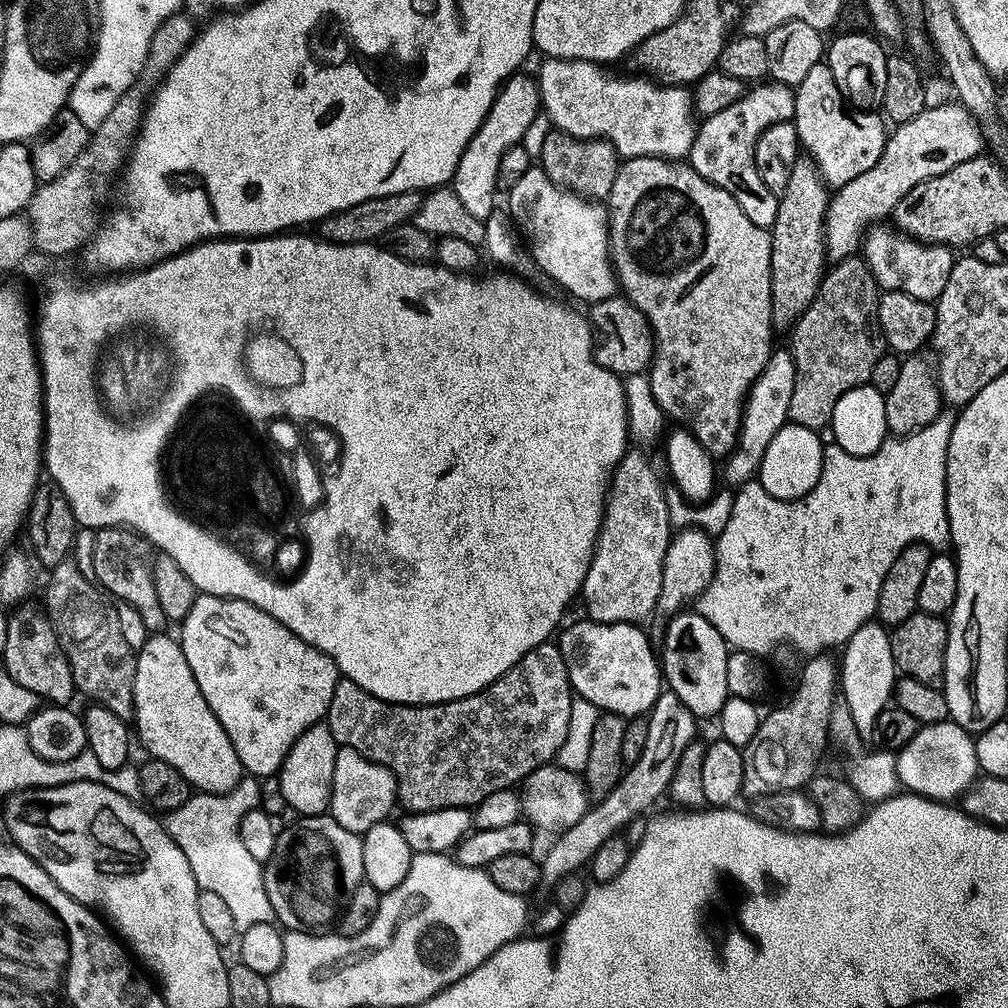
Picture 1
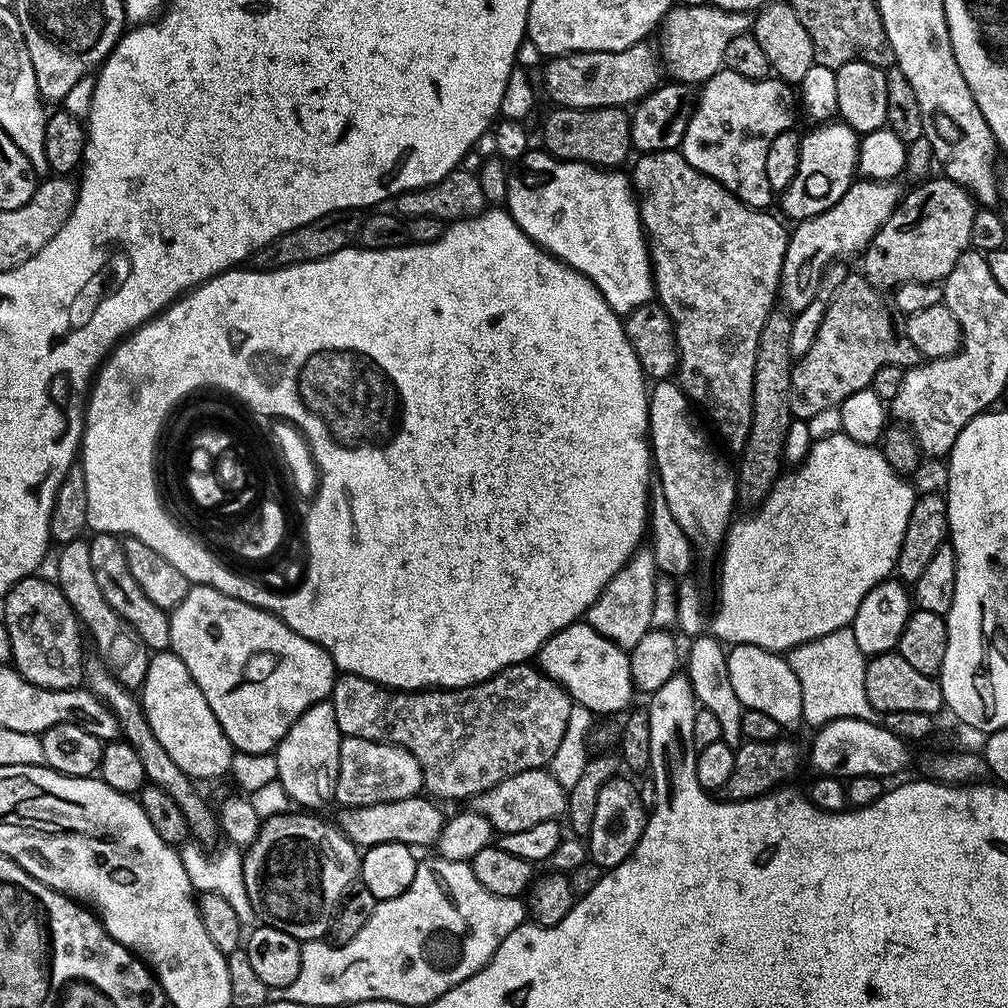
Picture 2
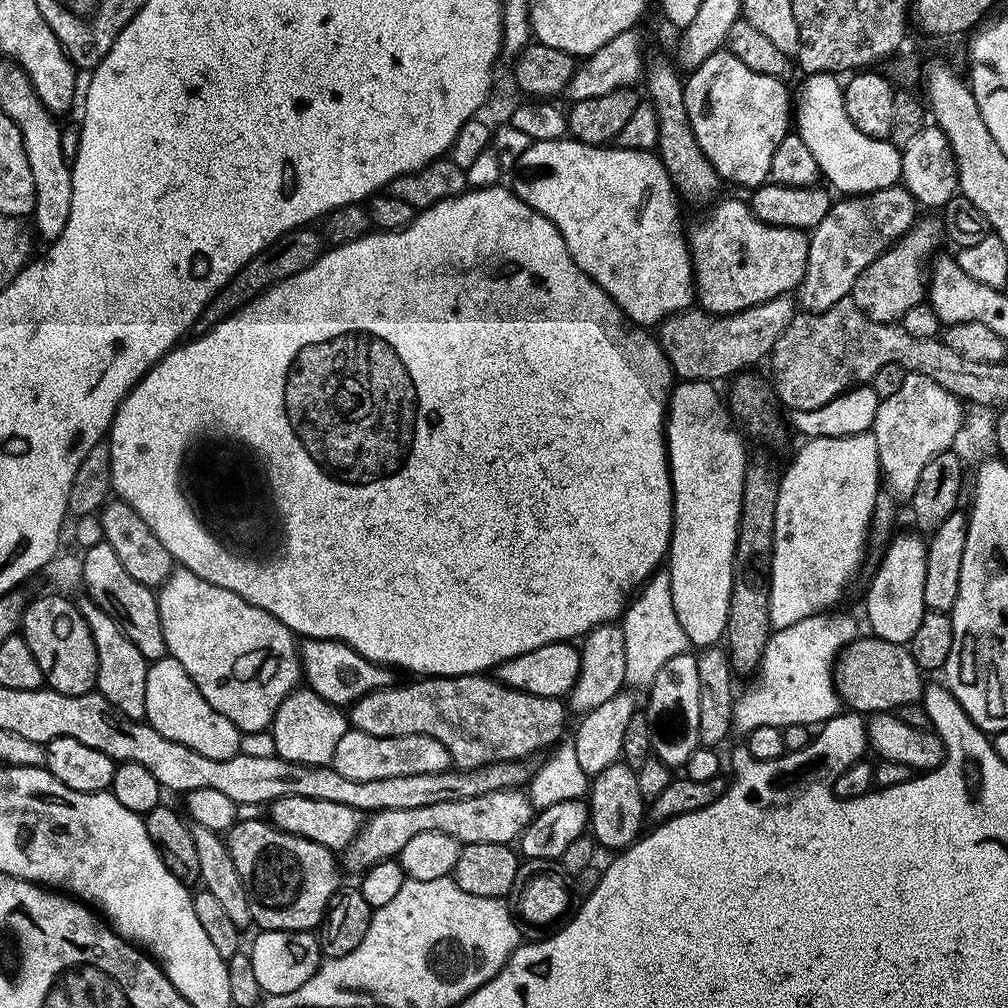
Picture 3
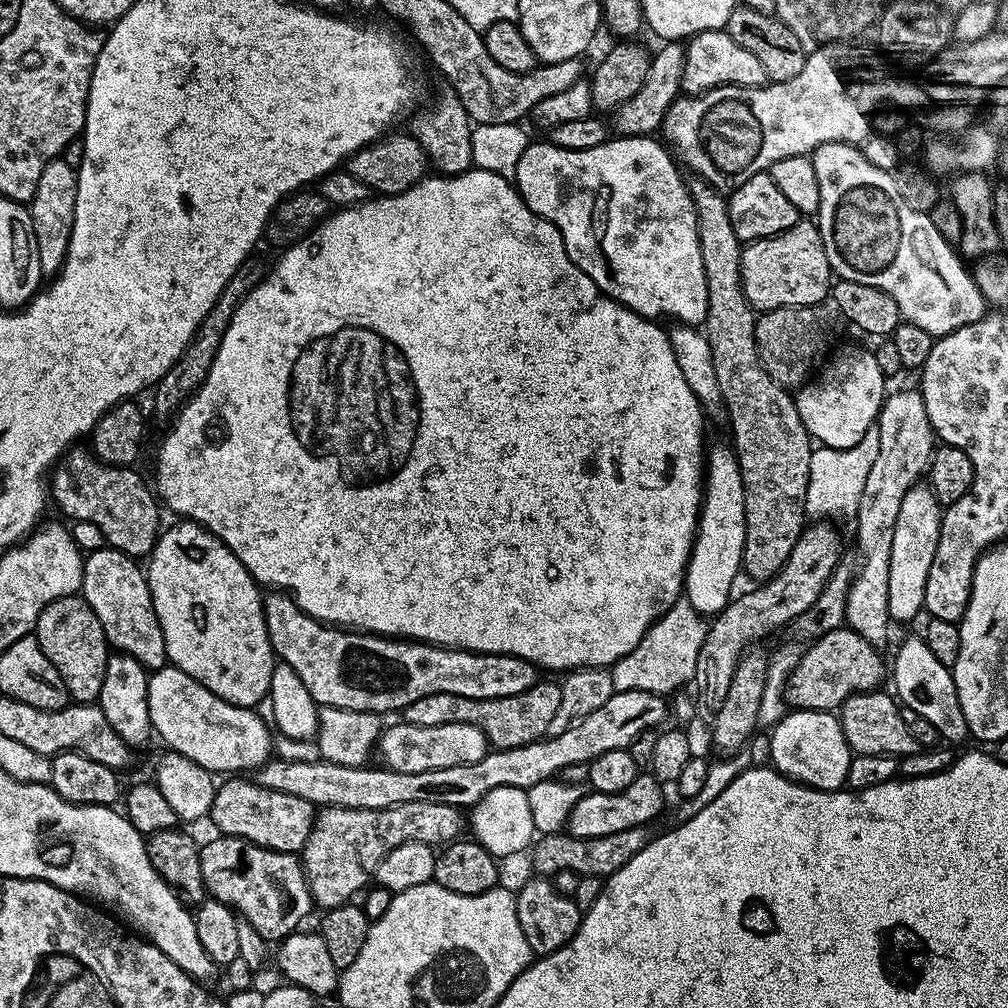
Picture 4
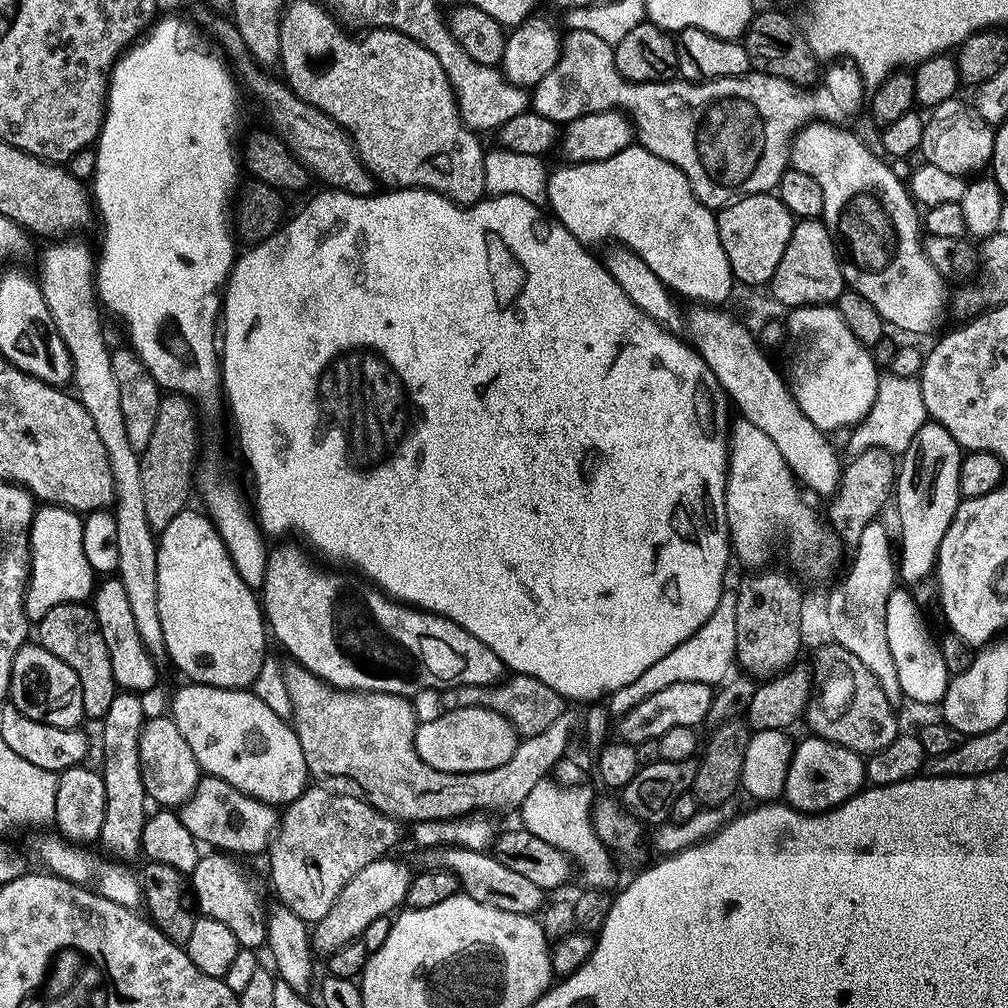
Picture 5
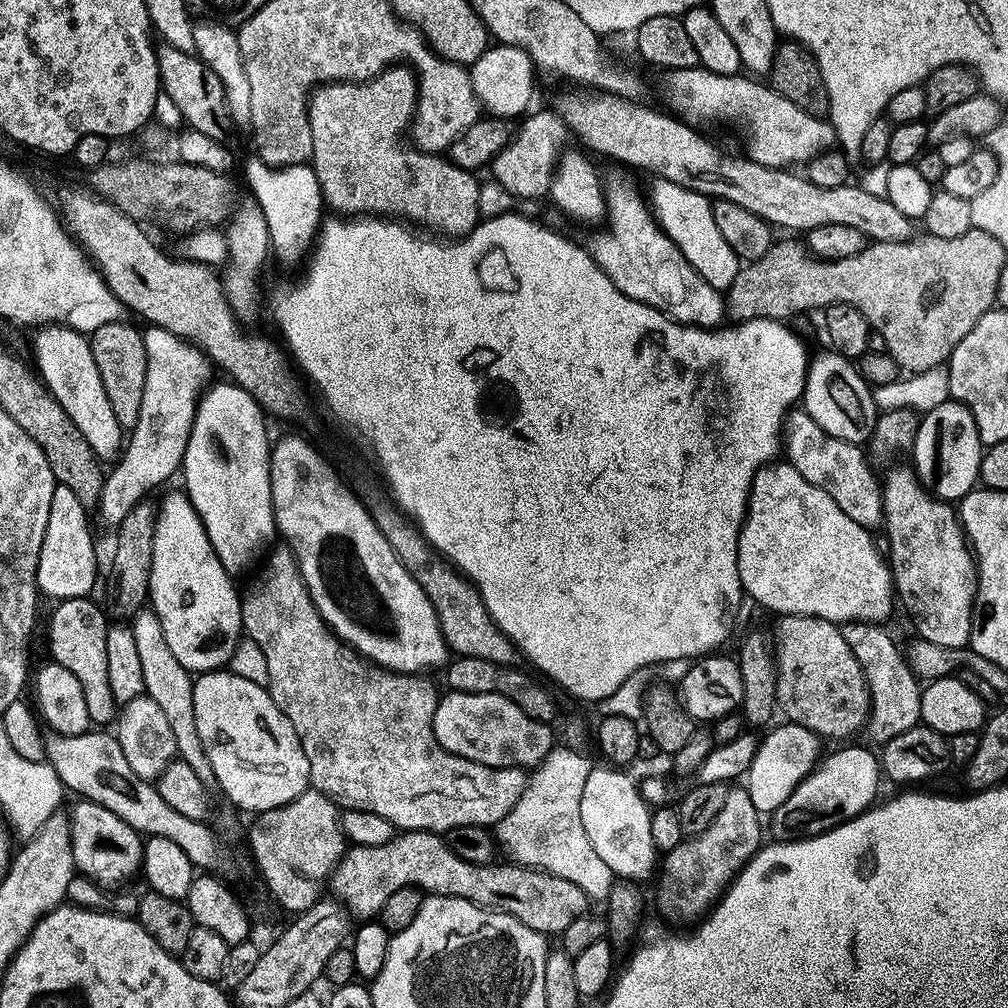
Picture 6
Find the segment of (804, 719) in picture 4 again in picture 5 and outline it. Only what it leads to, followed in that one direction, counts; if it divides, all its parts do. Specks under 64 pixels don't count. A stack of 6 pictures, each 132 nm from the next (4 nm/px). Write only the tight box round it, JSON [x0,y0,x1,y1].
[783,736,865,815]

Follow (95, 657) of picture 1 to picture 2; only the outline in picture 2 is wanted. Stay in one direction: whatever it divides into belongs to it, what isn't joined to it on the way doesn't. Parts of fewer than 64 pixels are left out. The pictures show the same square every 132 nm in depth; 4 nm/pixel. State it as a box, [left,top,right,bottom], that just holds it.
[83,658,220,846]

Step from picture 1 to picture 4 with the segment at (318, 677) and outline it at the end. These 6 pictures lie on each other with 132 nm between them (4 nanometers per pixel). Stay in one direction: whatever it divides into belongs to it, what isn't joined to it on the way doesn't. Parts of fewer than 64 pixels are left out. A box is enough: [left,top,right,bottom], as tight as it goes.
[148,519,278,709]

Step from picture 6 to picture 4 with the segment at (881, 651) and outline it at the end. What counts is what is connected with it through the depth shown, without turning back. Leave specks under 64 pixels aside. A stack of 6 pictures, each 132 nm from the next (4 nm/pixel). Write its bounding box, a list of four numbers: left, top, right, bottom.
[845,391,934,646]

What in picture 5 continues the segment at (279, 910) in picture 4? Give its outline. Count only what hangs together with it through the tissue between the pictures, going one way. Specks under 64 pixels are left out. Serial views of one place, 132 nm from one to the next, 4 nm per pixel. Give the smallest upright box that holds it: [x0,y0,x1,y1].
[190,850,267,949]

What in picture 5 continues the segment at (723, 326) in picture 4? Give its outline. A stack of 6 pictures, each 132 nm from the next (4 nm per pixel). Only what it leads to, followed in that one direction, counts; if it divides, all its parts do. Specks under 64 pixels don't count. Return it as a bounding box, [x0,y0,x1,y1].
[735,570,804,678]

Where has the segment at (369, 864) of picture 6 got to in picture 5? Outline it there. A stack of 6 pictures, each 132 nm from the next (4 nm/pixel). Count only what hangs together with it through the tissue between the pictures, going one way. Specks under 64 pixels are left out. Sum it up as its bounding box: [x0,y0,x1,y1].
[439,846,545,916]

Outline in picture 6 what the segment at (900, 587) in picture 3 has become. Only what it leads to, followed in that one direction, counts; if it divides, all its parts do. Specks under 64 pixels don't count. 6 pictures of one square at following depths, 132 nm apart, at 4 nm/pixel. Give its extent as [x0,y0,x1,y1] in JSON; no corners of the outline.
[910,399,982,502]

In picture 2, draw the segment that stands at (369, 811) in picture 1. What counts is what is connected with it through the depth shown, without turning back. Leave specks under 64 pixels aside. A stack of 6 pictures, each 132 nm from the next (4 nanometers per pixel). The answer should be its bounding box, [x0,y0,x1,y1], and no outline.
[335,737,424,808]

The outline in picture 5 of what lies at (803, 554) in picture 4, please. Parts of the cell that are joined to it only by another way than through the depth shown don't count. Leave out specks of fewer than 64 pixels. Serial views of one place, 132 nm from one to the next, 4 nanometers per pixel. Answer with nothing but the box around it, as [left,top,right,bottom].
[826,448,898,546]

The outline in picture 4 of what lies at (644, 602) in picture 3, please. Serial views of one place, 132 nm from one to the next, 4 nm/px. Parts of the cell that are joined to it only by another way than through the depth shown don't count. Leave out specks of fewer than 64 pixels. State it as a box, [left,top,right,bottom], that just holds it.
[613,598,707,694]

